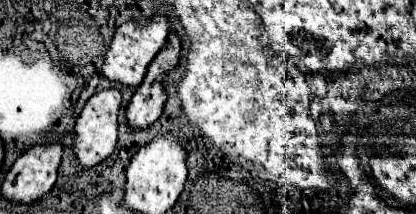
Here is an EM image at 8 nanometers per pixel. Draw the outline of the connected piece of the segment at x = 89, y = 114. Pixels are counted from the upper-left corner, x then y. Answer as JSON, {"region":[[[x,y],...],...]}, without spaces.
{"region":[[[106,88],[98,94],[94,94],[84,110],[80,112],[80,118],[76,120],[76,142],[74,142],[74,154],[78,158],[78,162],[84,168],[92,168],[98,162],[102,162],[104,158],[108,158],[114,148],[116,148],[116,140],[118,140],[118,110],[122,106],[122,92],[118,88]]]}

